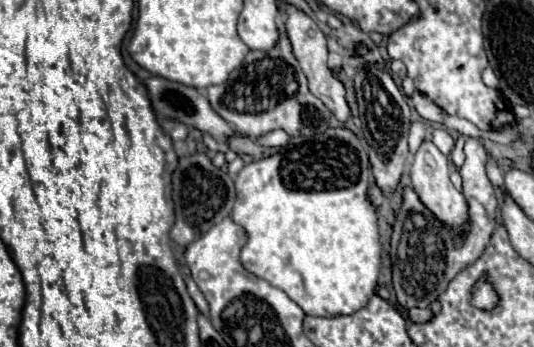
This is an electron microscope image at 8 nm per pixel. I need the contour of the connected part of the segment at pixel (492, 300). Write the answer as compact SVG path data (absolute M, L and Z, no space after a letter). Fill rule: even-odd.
M483 275L471 289L471 305L481 309L481 311L493 311L499 305L499 295L493 287L493 283L489 283L489 277Z

